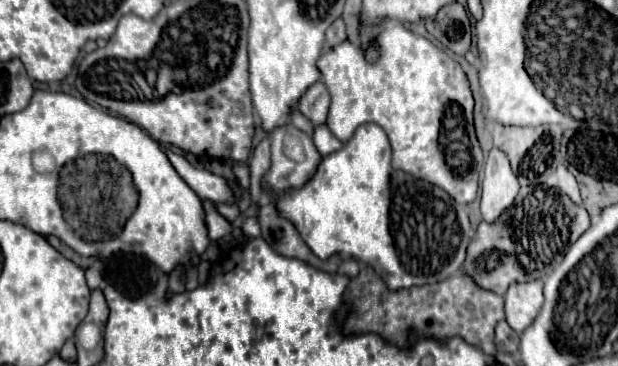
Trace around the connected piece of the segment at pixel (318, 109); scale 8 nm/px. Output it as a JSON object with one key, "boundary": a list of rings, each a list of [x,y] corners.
{"boundary":[[[317,81],[301,95],[297,107],[305,117],[309,117],[309,121],[313,125],[319,125],[319,123],[325,123],[325,119],[327,119],[329,103],[331,101],[329,101],[327,87],[323,85],[323,81]]]}

